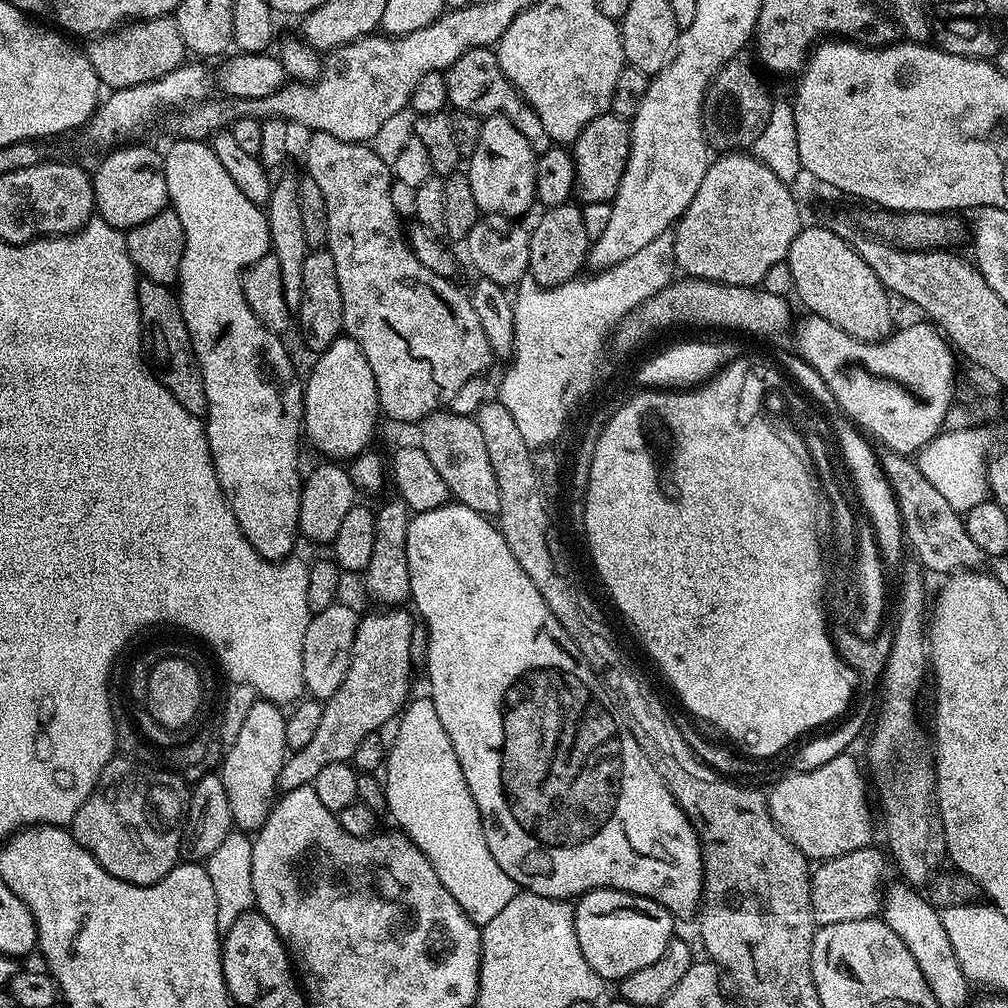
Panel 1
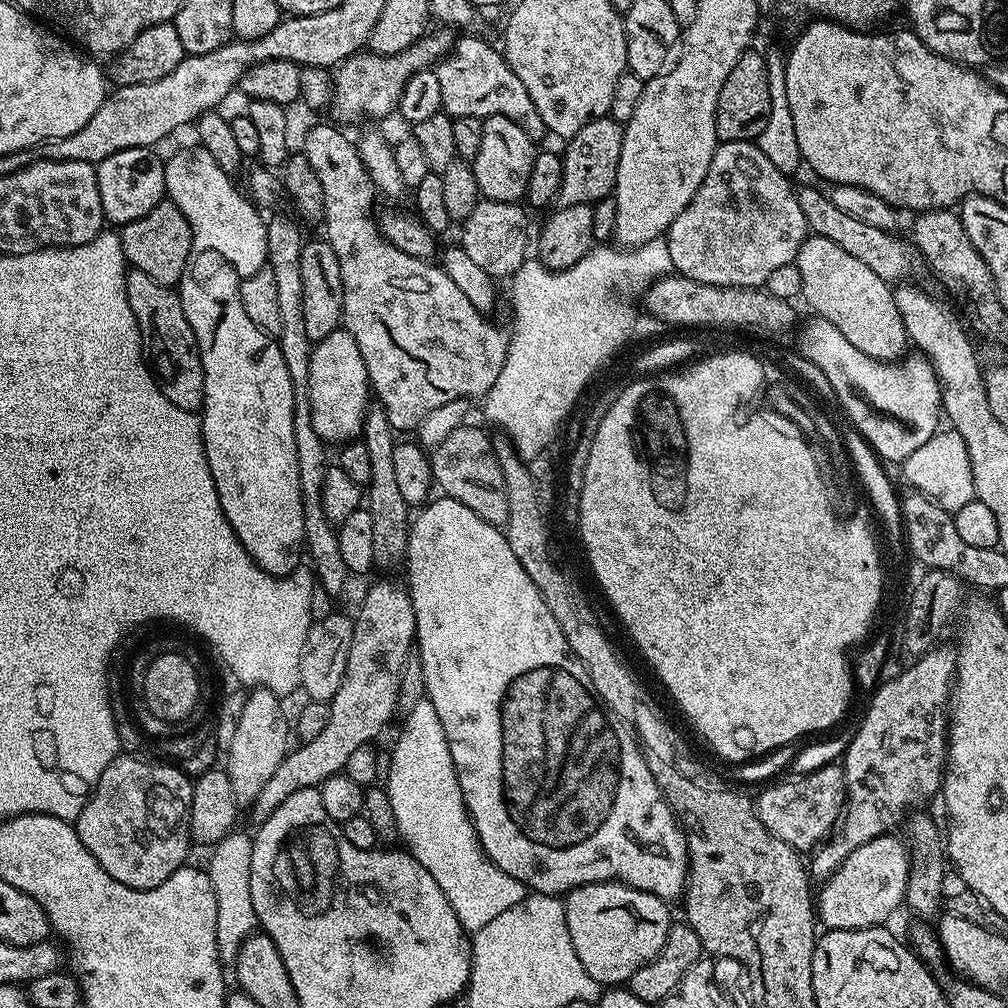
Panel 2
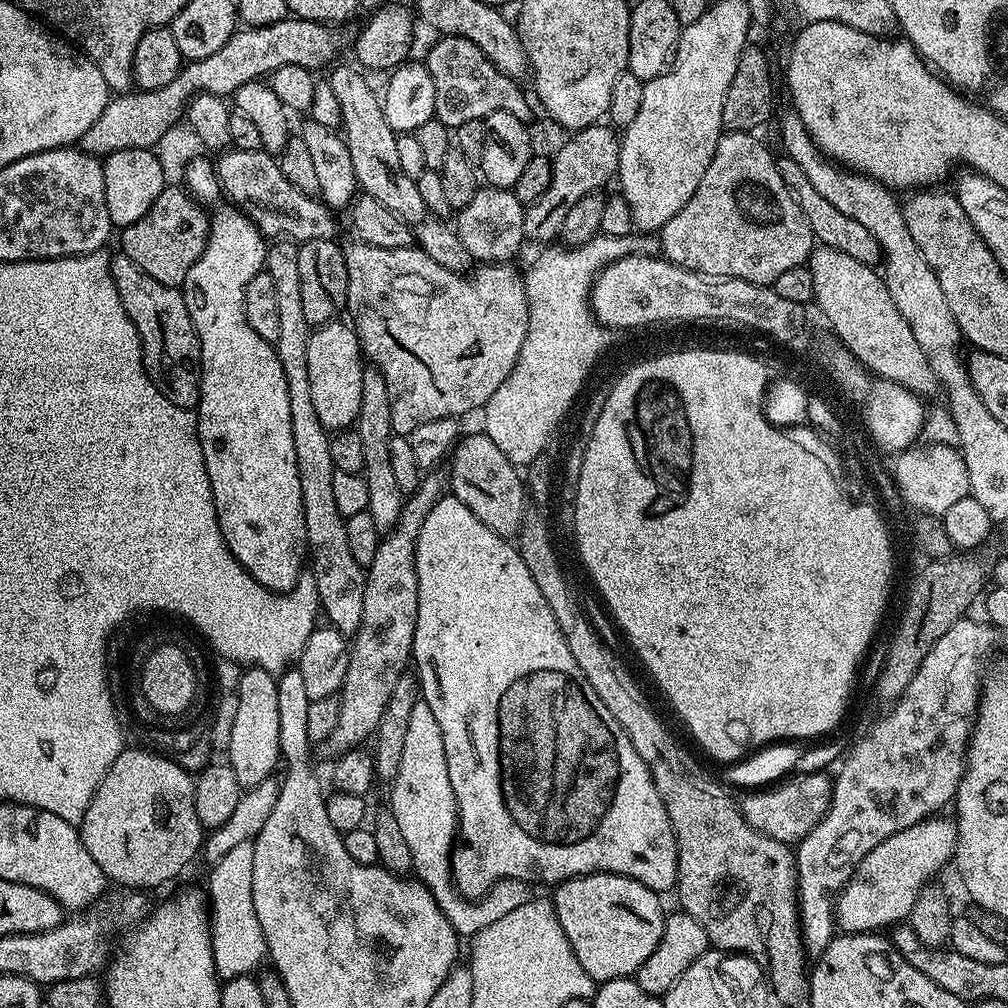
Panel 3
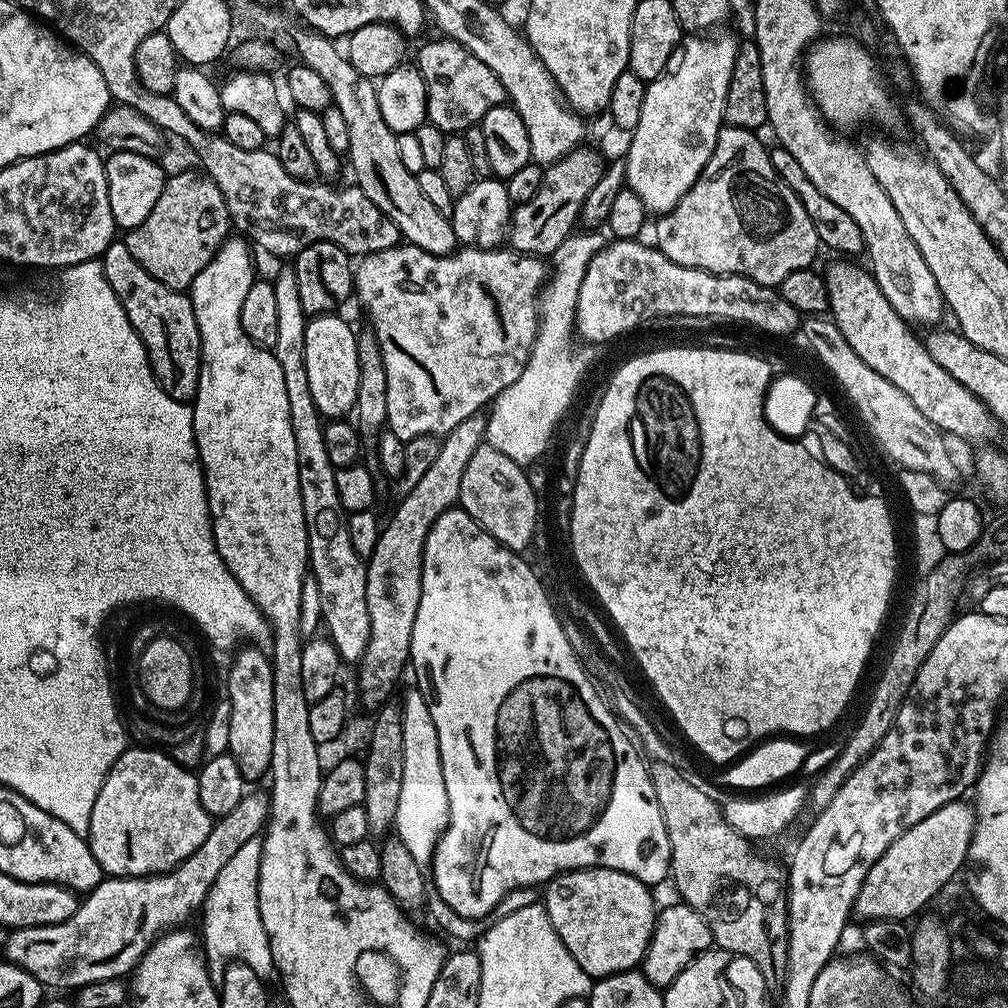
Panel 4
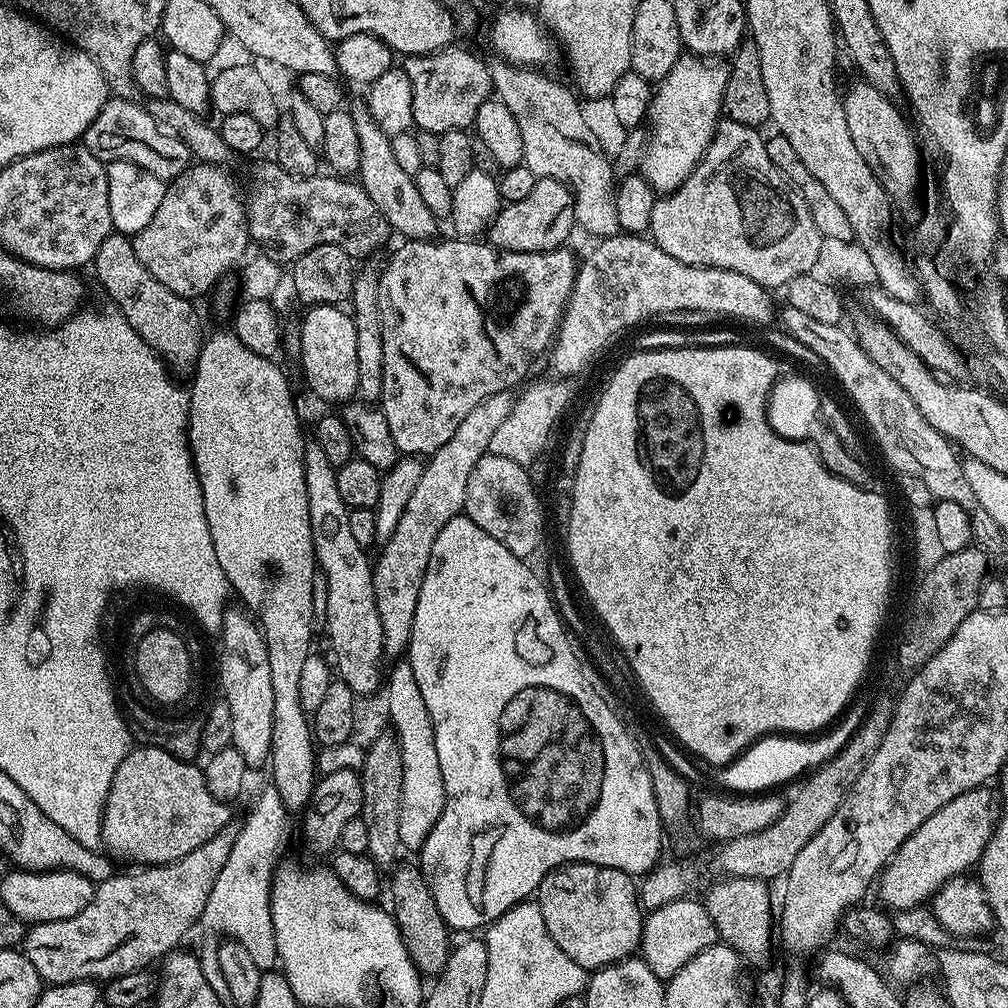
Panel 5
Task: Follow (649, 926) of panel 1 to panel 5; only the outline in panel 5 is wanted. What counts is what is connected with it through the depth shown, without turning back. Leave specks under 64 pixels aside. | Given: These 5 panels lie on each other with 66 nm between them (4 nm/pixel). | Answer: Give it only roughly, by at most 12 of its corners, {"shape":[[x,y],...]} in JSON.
{"shape":[[597,864],[542,878],[542,922],[585,970],[627,960],[637,881]]}

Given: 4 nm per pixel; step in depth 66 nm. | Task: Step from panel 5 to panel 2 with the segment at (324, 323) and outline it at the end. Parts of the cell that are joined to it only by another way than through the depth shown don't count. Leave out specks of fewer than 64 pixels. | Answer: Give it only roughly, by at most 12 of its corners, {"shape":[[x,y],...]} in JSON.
{"shape":[[347,330],[315,341],[308,404],[325,445],[363,433],[368,371]]}

